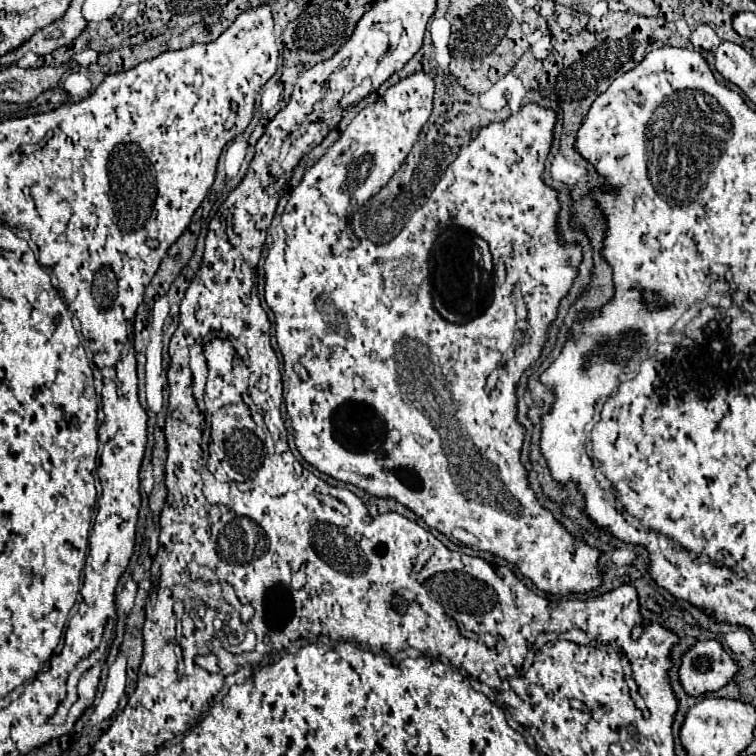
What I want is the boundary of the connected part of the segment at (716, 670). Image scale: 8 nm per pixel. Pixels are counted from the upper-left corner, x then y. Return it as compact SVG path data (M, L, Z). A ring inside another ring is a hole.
M697 641L689 651L683 653L681 657L681 665L679 665L679 681L685 689L685 693L689 697L697 697L697 695L705 695L705 693L713 693L717 689L721 689L723 685L727 685L733 675L735 669L739 669L735 665L735 661L731 659L731 655L723 649L721 643L717 641Z

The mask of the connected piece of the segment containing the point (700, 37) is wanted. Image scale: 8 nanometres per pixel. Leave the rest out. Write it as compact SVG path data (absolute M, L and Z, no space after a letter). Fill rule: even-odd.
M699 25L693 35L691 35L691 43L697 49L705 49L705 51L715 51L721 43L721 39L717 37L717 33L709 27L709 25Z

